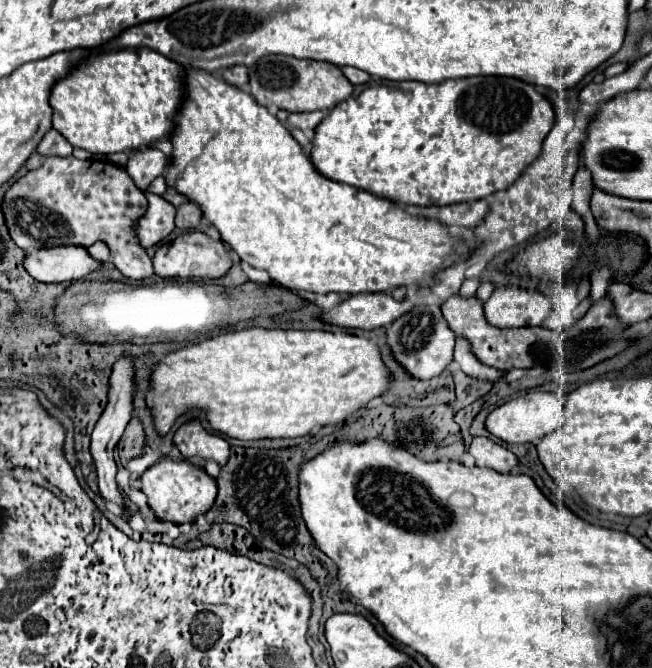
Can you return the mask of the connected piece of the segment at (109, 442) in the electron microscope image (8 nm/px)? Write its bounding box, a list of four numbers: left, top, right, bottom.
[91,358,133,506]

